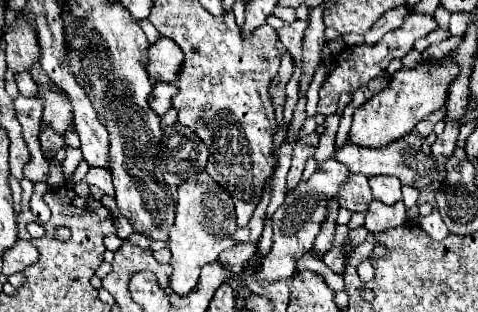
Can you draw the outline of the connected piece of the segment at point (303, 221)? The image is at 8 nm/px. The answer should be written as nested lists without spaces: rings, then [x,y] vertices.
[[[328,158],[318,164],[316,172],[302,182],[292,194],[286,196],[284,204],[272,216],[272,230],[274,230],[274,244],[270,254],[264,258],[264,266],[258,270],[260,280],[288,280],[294,274],[296,260],[310,252],[312,242],[316,240],[318,232],[322,230],[322,222],[326,220],[326,204],[332,198],[338,198],[338,188],[346,182],[350,170],[346,164]]]

